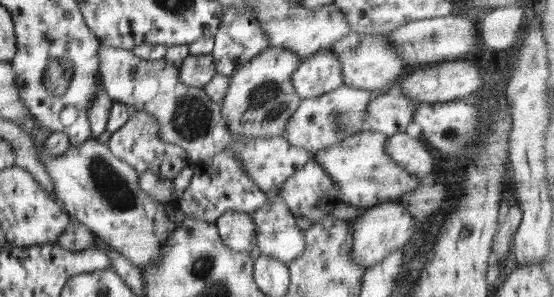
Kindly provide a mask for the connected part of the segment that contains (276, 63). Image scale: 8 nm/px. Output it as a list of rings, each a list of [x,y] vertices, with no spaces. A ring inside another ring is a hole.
[[[269,46],[249,62],[239,65],[230,76],[230,85],[220,103],[221,113],[232,136],[282,136],[288,118],[293,116],[302,101],[292,83],[292,74],[302,61],[292,50]]]

